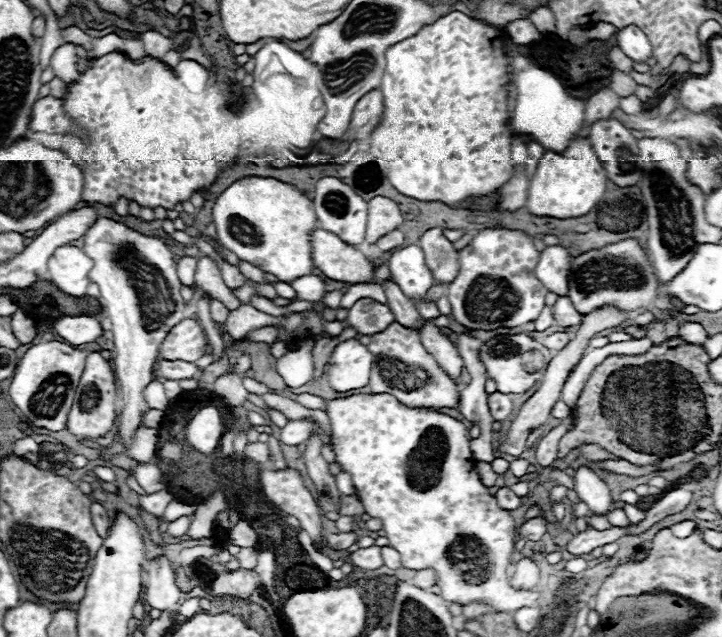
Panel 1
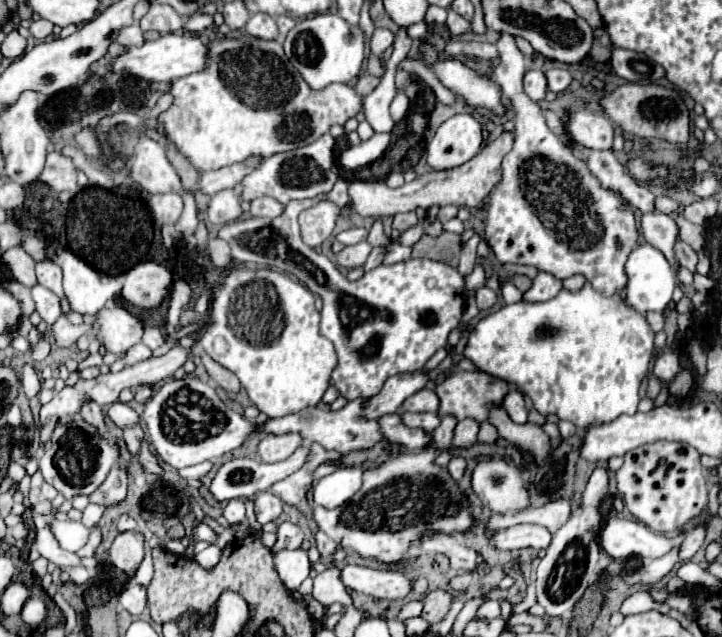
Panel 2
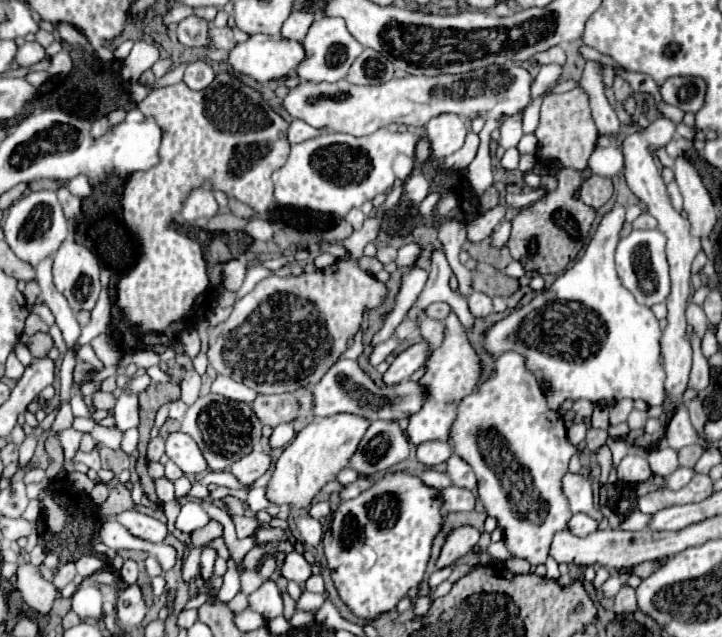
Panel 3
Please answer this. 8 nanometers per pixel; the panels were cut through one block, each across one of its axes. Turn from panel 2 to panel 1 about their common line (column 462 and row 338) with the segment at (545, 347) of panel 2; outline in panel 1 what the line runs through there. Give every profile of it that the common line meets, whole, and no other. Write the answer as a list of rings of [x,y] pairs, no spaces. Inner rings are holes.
[[[356,338],[340,342],[328,358],[326,380],[336,392],[364,388],[370,378],[372,354]]]

